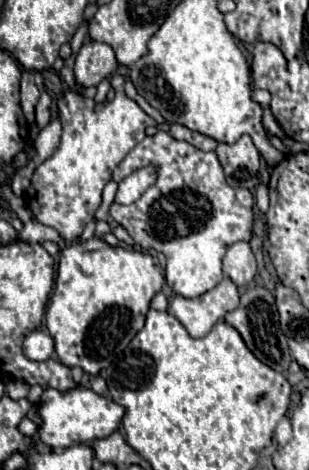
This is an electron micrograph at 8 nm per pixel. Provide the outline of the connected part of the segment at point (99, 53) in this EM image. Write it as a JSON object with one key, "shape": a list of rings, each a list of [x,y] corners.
{"shape":[[[88,41],[82,45],[80,53],[76,55],[76,65],[74,65],[76,83],[82,87],[90,85],[96,87],[102,79],[110,77],[112,71],[116,71],[116,67],[118,67],[116,53],[110,45]]]}

